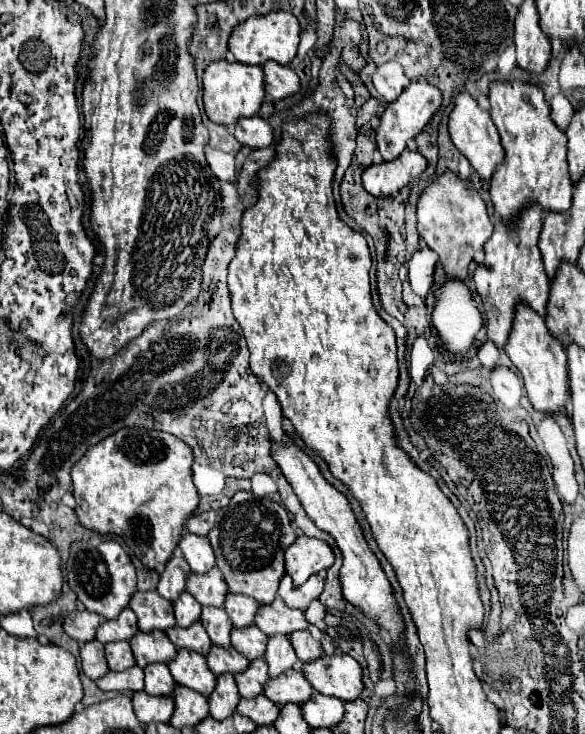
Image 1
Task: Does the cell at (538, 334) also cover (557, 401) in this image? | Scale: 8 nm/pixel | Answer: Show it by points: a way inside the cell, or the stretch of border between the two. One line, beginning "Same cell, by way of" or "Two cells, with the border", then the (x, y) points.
Same cell, by way of (543, 344), (543, 357), (557, 387)

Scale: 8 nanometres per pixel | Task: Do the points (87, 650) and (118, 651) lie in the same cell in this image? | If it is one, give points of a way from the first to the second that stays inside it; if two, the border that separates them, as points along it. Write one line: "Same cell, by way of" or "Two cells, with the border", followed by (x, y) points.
Two cells, with the border (105, 644), (105, 656), (110, 671)

